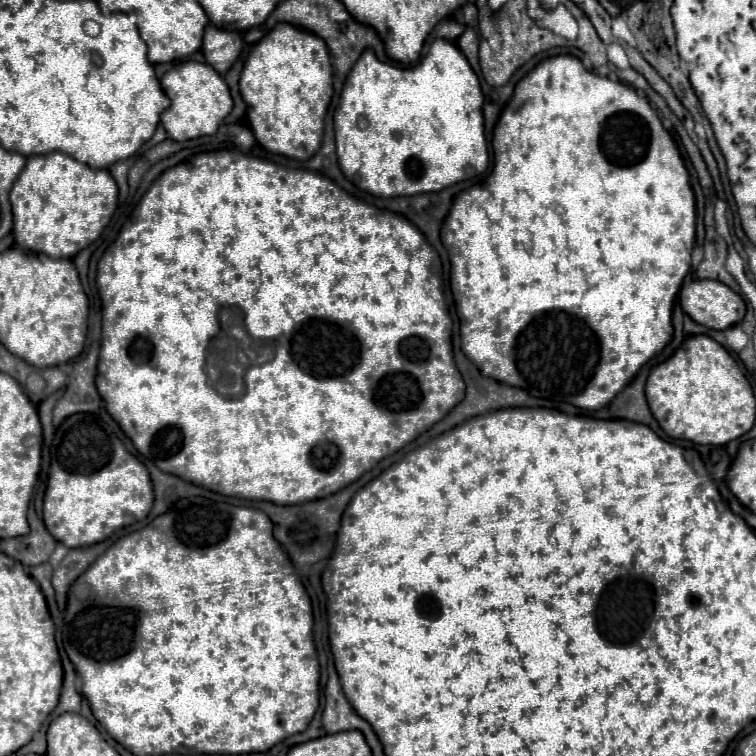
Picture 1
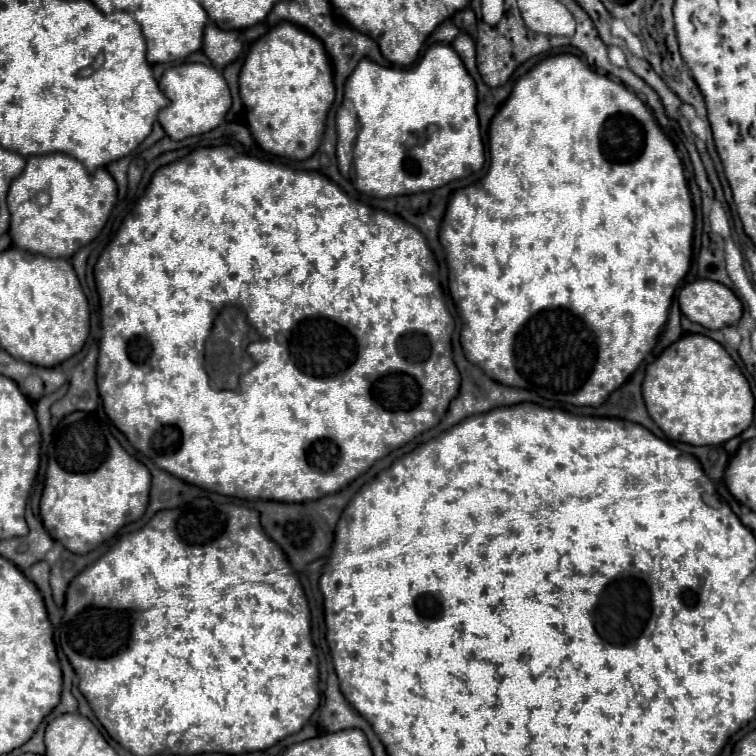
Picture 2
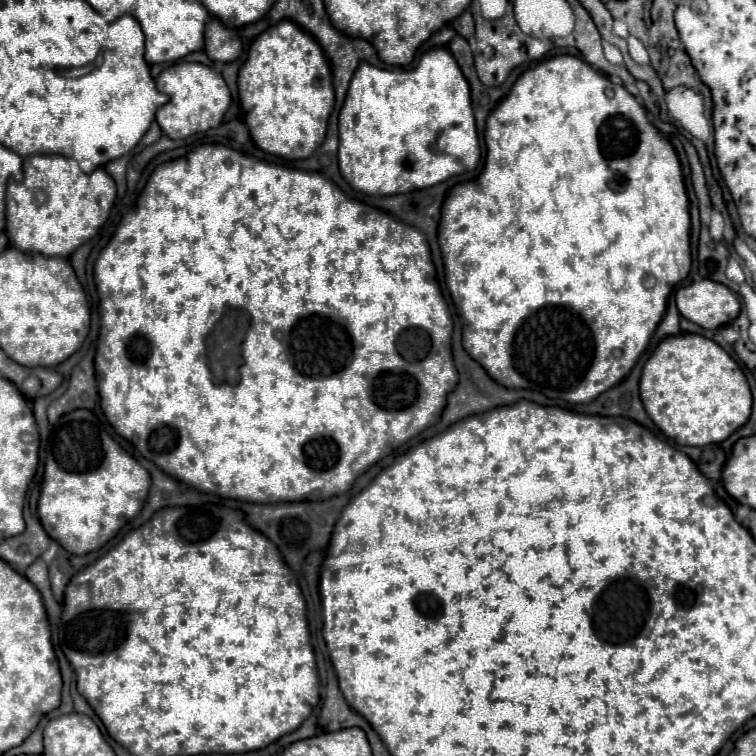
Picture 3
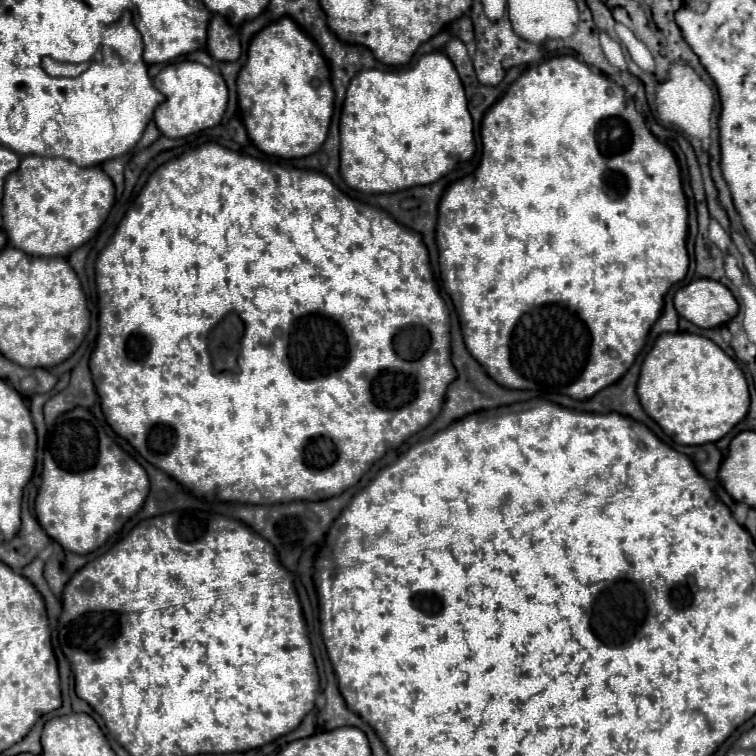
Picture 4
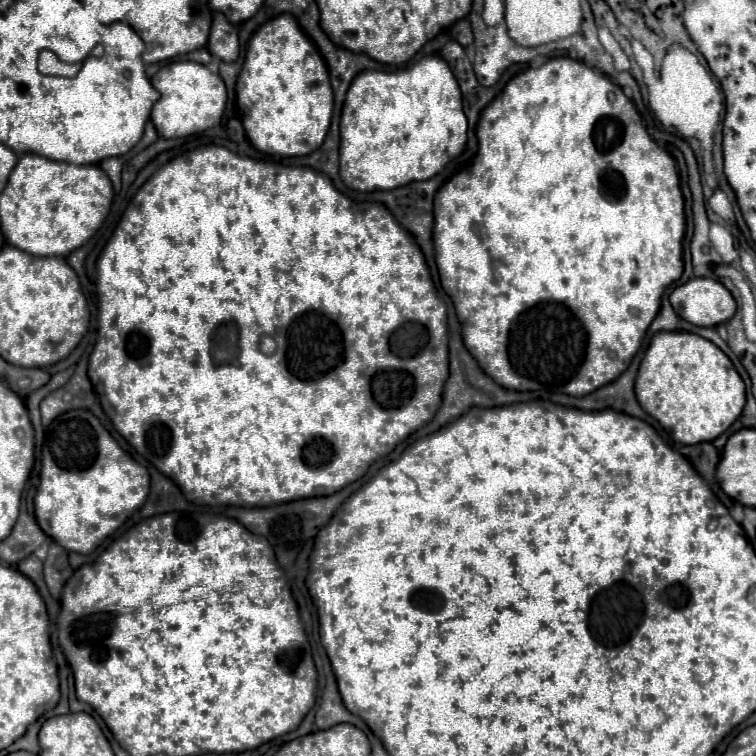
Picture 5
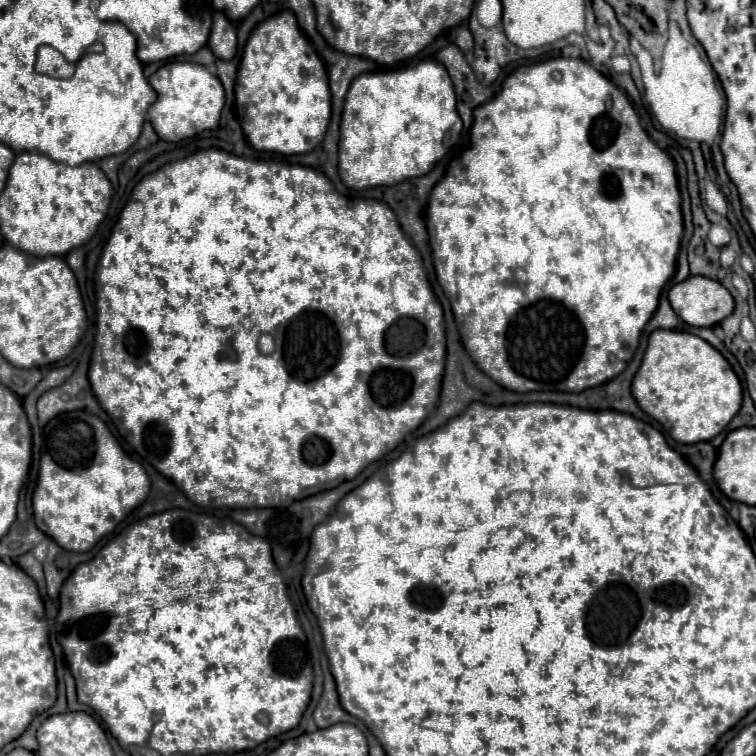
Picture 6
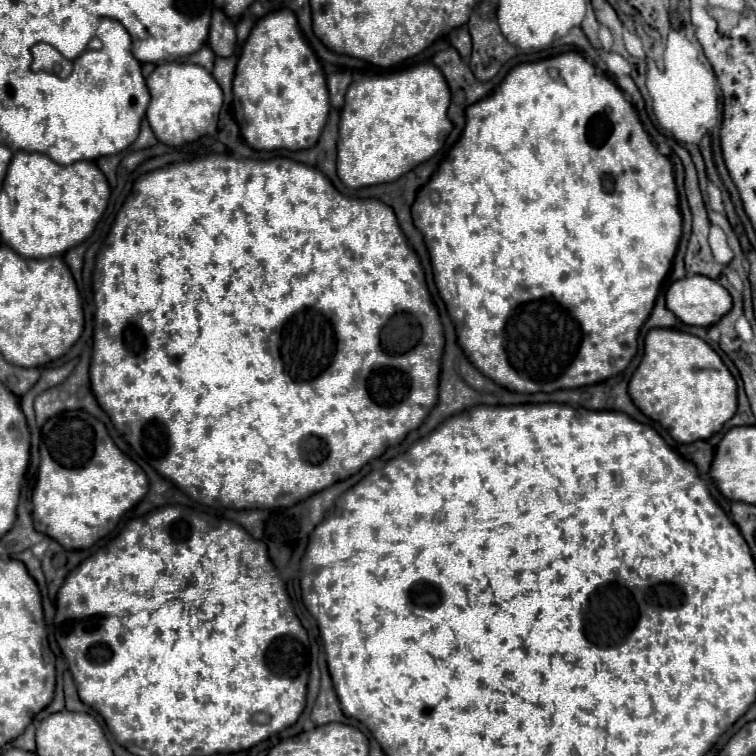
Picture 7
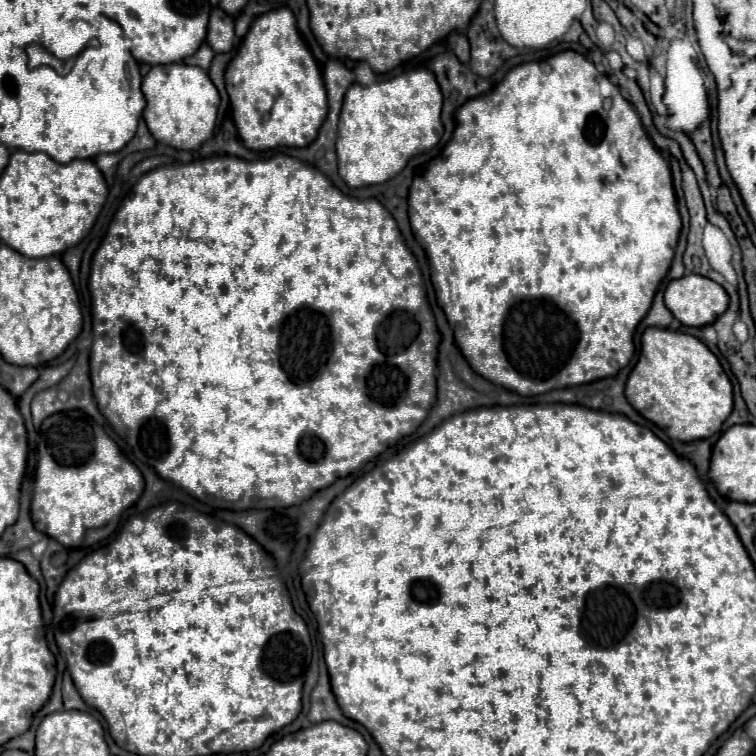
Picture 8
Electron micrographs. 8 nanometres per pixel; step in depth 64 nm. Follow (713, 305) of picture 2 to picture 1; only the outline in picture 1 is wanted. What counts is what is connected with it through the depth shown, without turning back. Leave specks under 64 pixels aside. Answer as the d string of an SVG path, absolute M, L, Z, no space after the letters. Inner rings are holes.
M694 280L680 290L684 312L698 324L712 330L726 330L742 322L744 300L718 280Z

